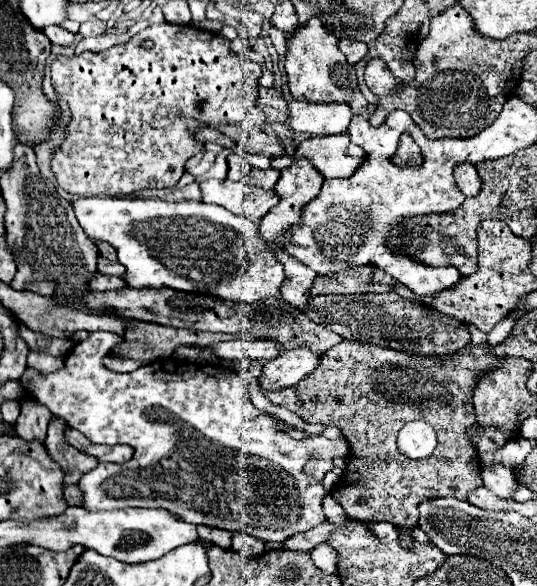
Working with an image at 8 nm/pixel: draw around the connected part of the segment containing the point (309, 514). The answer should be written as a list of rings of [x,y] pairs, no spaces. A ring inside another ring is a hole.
[[[106,331],[91,332],[86,340],[78,342],[74,346],[74,350],[68,356],[66,368],[60,372],[54,372],[50,376],[40,376],[38,372],[32,372],[30,368],[26,368],[24,376],[22,376],[22,386],[32,392],[36,396],[36,400],[40,400],[54,416],[60,416],[66,420],[66,424],[70,428],[78,426],[78,432],[82,432],[84,436],[88,436],[88,440],[92,442],[102,442],[102,444],[128,444],[134,448],[134,458],[130,458],[124,464],[99,463],[98,466],[88,472],[88,476],[82,476],[80,480],[80,490],[84,492],[84,508],[88,510],[120,510],[120,508],[164,508],[166,512],[174,514],[176,518],[190,522],[194,526],[212,526],[212,528],[222,528],[228,532],[244,532],[250,536],[260,538],[262,542],[284,542],[286,538],[298,534],[298,532],[306,532],[310,528],[322,524],[326,520],[324,515],[322,502],[328,493],[323,483],[319,481],[319,495],[314,496],[314,476],[304,474],[304,464],[310,458],[324,458],[324,460],[334,460],[336,457],[345,457],[349,454],[349,445],[346,444],[344,438],[336,438],[336,440],[328,440],[328,438],[320,438],[320,436],[310,436],[308,440],[302,442],[294,442],[294,438],[290,438],[288,434],[282,434],[280,428],[274,428],[276,424],[280,424],[276,418],[268,416],[268,414],[260,414],[252,402],[248,400],[246,394],[246,380],[236,372],[236,370],[228,370],[224,366],[218,364],[190,364],[184,360],[158,360],[158,362],[150,362],[146,364],[148,368],[136,368],[134,372],[112,372],[104,366],[104,356],[109,353],[112,347],[121,344],[124,338]]]

